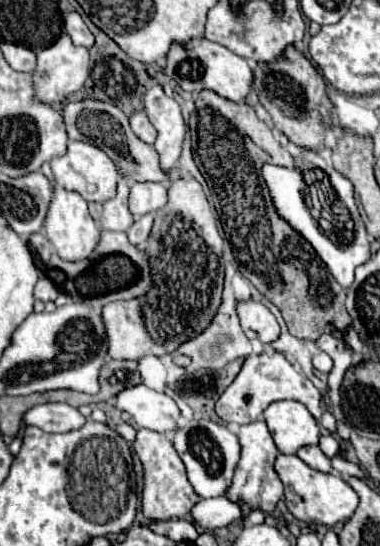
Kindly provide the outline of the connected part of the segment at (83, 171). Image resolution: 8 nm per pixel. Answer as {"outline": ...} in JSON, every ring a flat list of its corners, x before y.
{"outline":[[69,142,69,150,65,156,51,160,51,170,55,176,55,184,79,192,87,202,107,202,115,198,119,172,115,164,111,164,111,158,87,142]]}

